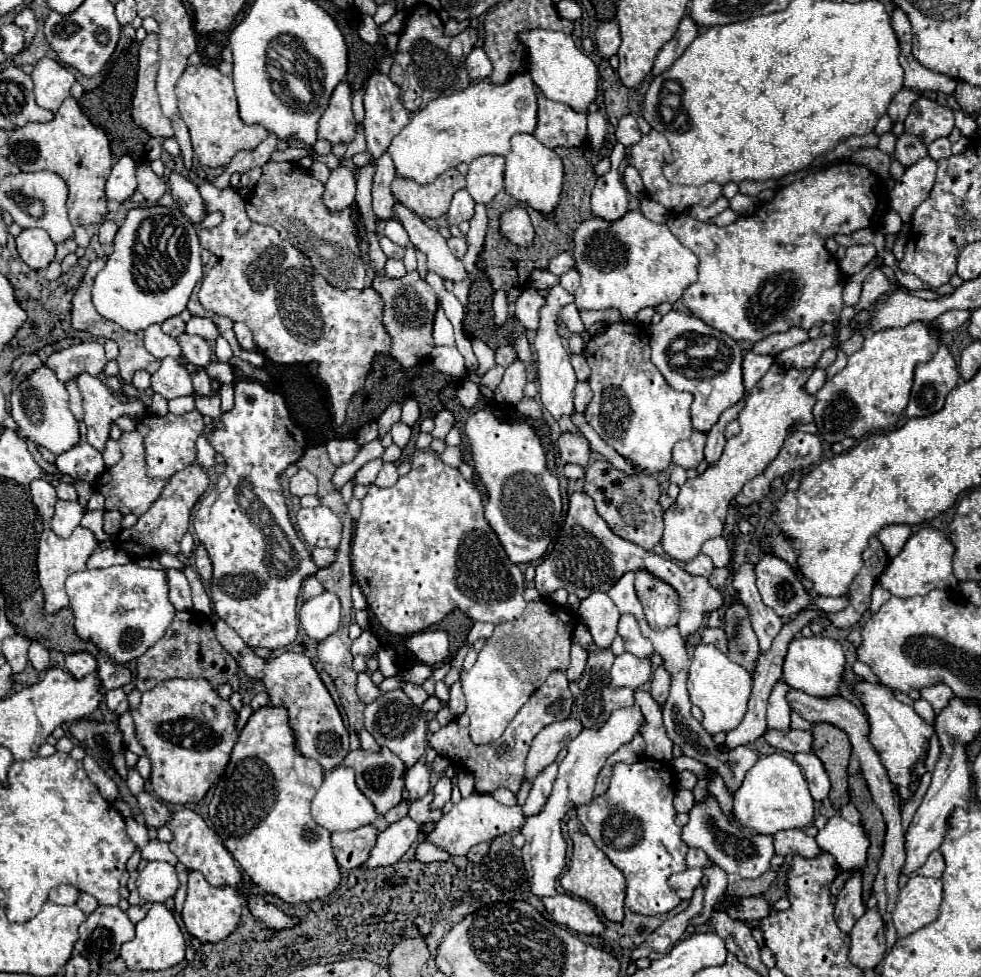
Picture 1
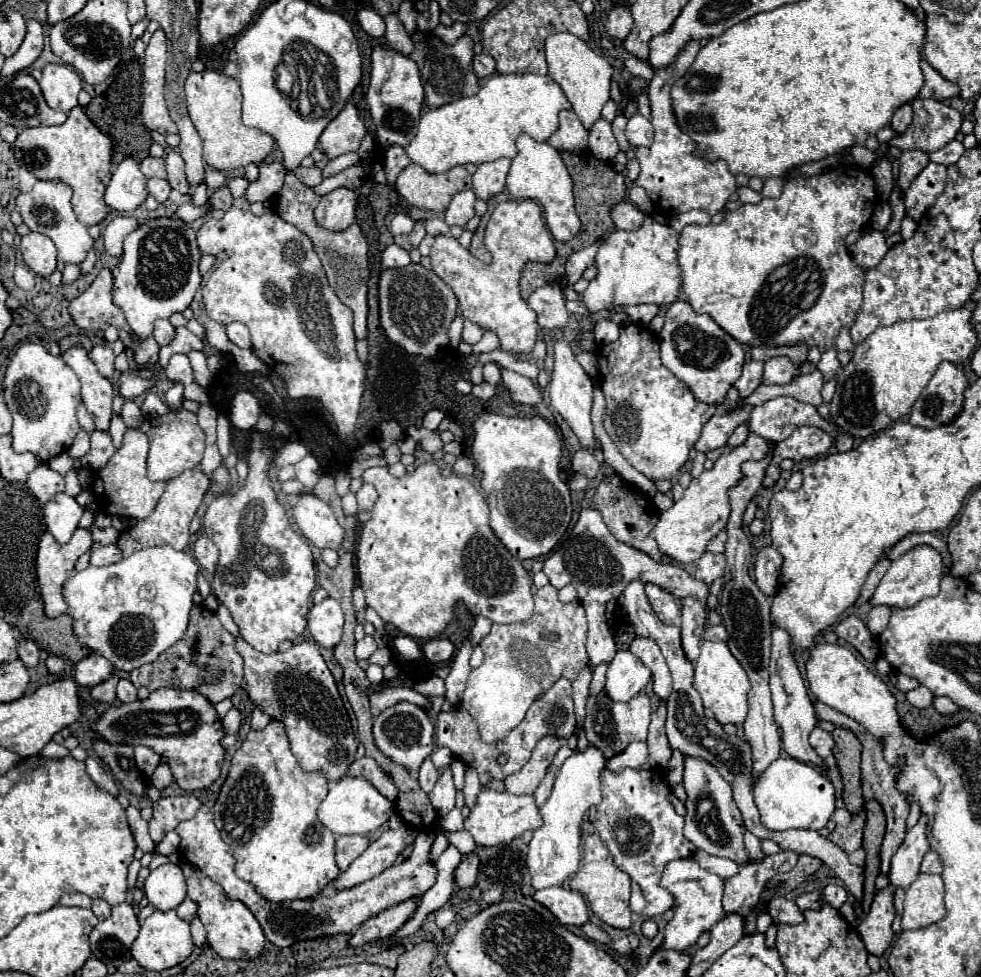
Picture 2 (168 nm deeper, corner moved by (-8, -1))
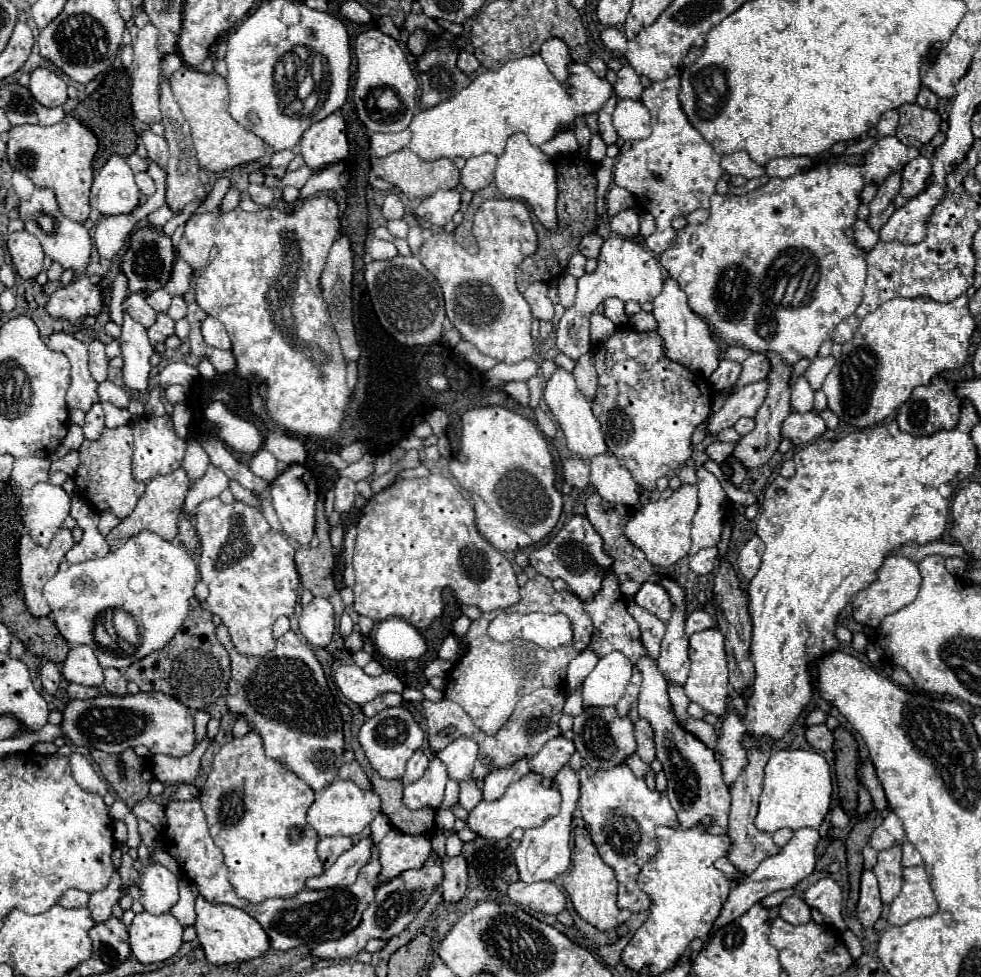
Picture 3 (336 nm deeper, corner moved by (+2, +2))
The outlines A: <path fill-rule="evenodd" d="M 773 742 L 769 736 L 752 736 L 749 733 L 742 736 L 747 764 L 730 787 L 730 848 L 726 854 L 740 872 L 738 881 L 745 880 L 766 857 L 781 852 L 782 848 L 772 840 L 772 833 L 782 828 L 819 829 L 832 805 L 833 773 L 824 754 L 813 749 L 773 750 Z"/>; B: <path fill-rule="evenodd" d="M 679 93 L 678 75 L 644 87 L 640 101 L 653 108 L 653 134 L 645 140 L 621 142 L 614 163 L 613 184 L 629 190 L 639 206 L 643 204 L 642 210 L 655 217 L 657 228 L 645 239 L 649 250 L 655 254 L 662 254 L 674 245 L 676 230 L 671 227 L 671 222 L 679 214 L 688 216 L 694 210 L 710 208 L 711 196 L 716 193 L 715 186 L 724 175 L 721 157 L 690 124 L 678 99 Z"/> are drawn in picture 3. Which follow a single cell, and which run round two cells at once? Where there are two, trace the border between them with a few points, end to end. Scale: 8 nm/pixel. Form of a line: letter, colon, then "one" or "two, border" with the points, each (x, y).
A: two, border (773, 750), (764, 765), (762, 788), (753, 819), (753, 823), (759, 829), (770, 834)
B: one

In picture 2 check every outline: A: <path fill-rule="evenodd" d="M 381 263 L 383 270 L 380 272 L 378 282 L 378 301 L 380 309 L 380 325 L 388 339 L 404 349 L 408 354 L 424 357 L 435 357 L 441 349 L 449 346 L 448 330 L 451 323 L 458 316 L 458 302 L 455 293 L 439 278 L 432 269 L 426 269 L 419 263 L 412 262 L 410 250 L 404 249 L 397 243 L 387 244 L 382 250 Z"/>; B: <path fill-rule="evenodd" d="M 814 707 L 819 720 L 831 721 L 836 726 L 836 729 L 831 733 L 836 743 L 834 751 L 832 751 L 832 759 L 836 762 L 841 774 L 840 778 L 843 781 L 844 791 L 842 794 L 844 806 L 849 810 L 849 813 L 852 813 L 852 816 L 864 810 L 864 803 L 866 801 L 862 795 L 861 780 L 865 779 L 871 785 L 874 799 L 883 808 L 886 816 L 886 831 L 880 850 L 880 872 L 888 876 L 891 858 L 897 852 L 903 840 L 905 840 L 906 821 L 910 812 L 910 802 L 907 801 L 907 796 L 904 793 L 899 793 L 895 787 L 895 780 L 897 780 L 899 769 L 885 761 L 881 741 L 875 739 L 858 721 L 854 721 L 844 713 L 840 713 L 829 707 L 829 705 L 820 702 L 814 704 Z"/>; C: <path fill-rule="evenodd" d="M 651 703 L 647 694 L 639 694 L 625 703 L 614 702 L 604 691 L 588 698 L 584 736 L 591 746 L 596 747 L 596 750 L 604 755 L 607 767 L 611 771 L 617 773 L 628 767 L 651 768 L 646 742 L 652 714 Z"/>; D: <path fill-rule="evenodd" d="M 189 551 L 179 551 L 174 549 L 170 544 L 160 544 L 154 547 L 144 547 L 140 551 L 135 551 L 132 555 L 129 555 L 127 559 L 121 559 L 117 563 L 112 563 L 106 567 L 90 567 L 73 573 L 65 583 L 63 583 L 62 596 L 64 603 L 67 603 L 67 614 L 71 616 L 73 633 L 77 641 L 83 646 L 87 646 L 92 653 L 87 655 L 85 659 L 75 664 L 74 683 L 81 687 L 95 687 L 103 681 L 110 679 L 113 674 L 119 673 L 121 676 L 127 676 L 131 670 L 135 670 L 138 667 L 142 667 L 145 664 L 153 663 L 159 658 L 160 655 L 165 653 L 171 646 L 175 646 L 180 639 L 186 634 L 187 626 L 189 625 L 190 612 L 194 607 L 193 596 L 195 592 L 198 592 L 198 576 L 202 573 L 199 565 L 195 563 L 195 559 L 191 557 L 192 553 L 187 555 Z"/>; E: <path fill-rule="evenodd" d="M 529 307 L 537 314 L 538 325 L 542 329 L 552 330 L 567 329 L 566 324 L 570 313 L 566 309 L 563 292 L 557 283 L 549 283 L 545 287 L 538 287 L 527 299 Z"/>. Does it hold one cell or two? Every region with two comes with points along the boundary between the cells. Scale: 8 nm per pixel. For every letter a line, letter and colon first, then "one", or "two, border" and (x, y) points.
A: two, border (412, 262), (404, 266), (385, 267), (383, 269)
B: two, border (836, 727), (843, 726), (848, 728), (858, 738), (861, 744), (859, 769), (862, 778)
C: two, border (645, 742), (641, 740), (633, 741), (624, 750), (615, 754), (607, 761)
D: two, border (92, 652), (97, 652), (104, 656), (117, 672)
E: one

